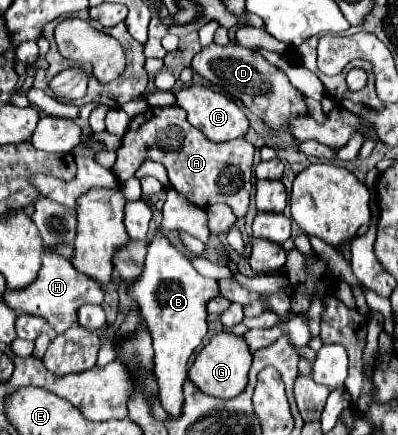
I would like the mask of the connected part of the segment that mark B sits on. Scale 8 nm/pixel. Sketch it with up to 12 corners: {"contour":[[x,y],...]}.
{"contour":[[166,237],[128,287],[154,339],[160,403],[178,419],[218,283]]}

